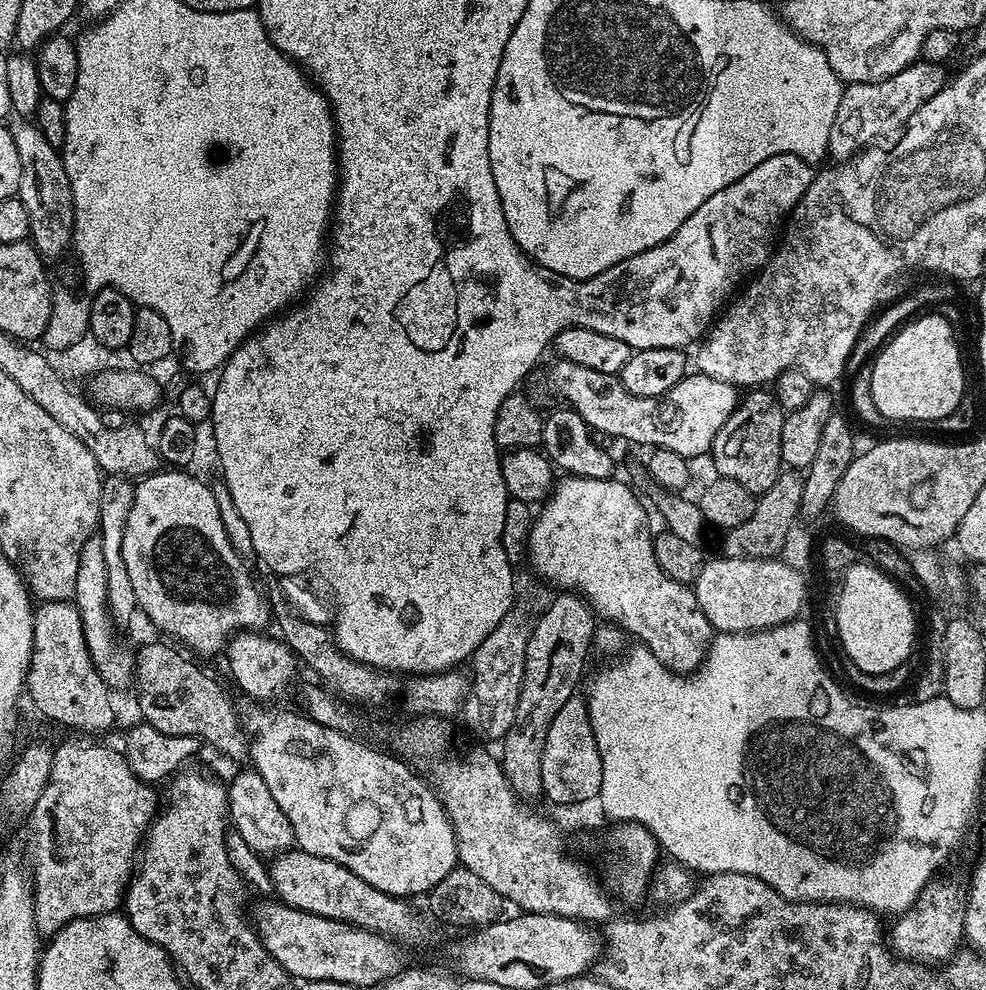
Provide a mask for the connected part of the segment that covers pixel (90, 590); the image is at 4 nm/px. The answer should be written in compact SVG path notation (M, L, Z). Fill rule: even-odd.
M99 535L91 536L78 558L78 578L74 582L74 605L81 616L82 631L85 634L93 666L108 687L131 689L136 675L136 652L120 641L118 625L108 613L108 591L106 590L106 558L102 558L102 542Z

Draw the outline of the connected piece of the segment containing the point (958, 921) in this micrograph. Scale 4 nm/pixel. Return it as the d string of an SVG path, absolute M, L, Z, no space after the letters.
M933 882L920 892L920 897L907 912L895 917L890 932L890 951L893 956L911 964L940 966L957 955L960 940L965 939L964 919L968 909L968 894L956 884Z

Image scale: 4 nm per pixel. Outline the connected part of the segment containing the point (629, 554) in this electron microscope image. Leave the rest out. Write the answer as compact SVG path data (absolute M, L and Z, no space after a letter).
M561 475L559 479L553 483L552 490L548 494L547 500L539 505L538 511L535 513L532 529L530 530L530 538L528 539L528 555L527 563L532 563L532 568L537 577L541 581L547 582L553 589L567 590L572 594L579 594L584 597L584 601L592 607L593 612L601 621L607 622L609 625L617 628L623 628L629 637L637 636L639 643L650 650L650 654L654 654L654 658L658 658L658 662L662 662L662 666L666 666L672 672L681 674L691 674L699 668L700 663L704 661L708 655L708 646L714 639L714 629L712 623L706 618L706 614L702 614L702 606L698 606L698 598L695 591L687 584L679 584L677 580L670 578L662 570L662 566L658 566L658 558L654 558L654 531L648 525L649 509L640 505L640 500L635 491L625 481L616 480L617 478L609 478L607 480L595 480L594 478L582 478L581 476Z

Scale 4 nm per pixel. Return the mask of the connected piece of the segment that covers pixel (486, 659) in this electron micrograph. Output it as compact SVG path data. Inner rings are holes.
M531 579L515 589L510 610L470 657L472 672L462 717L478 735L489 736L496 742L503 741L510 726L514 726L514 714L518 714L518 694L522 690L522 674L526 666L526 642L530 642L534 626L542 614L546 614L554 599L553 589L547 583Z

